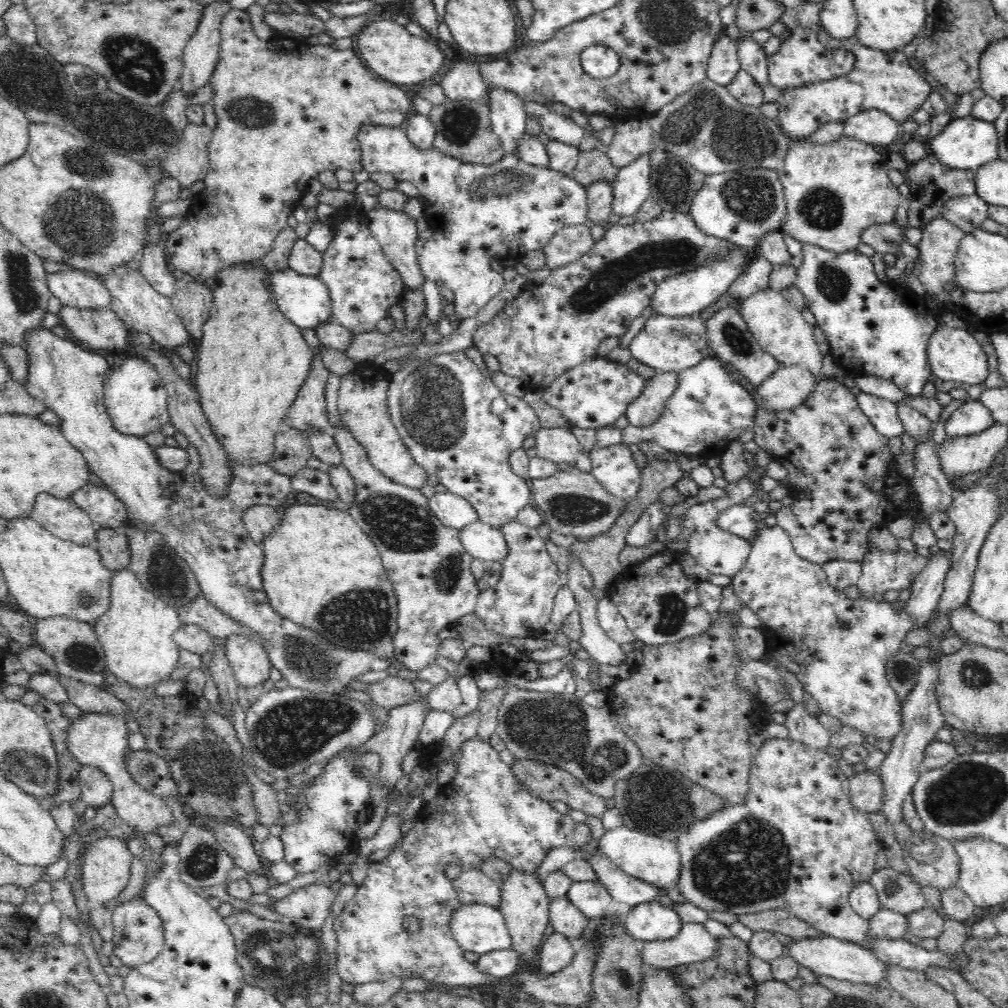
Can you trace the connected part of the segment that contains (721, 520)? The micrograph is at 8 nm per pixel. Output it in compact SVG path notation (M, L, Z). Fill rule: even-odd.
M732 506L718 516L718 526L728 534L754 542L762 530L762 522L756 520L756 510L752 506Z

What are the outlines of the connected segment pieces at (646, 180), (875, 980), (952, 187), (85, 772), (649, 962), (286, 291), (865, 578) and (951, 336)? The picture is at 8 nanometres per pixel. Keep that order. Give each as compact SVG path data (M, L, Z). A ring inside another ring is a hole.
M650 154L624 166L614 178L614 204L612 214L616 216L636 216L648 198L652 198L650 188Z
M816 936L816 938L788 938L786 940L786 956L798 960L802 966L810 968L816 976L828 976L834 980L850 980L856 984L882 984L886 974L886 964L880 962L874 954L864 950L858 944L844 942L832 936Z
M926 156L924 160L916 162L908 172L906 172L906 184L910 186L910 228L924 228L928 226L934 218L940 216L942 208L952 200L952 198L964 198L976 194L976 174L970 170L952 170L946 164L942 164L936 156Z
M80 766L78 780L82 784L82 802L92 808L106 806L114 796L114 784L110 778L96 766Z
M682 924L680 932L668 940L640 942L640 958L650 968L676 968L700 964L716 952L716 938L710 936L704 924Z
M284 268L270 272L270 276L266 278L266 286L270 288L270 296L278 304L278 310L298 328L314 330L318 324L332 320L332 298L328 286L322 280L318 280L318 276L302 276L292 268Z
M870 548L862 560L862 576L858 590L870 598L872 594L886 594L888 590L912 590L918 576L928 564L928 558L908 550L880 550Z
M938 324L938 328L934 330L934 334L928 340L926 358L928 358L928 364L932 368L932 374L944 382L954 380L954 382L964 382L966 386L978 386L988 376L986 354L978 346L978 342L968 334L968 330L946 328L944 324Z

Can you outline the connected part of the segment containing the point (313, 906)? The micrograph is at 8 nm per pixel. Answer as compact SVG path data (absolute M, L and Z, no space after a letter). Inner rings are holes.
M326 880L294 890L288 898L284 898L274 912L278 912L284 918L290 918L296 926L316 932L322 932L322 926L330 918L332 904L336 902L338 894L330 888Z

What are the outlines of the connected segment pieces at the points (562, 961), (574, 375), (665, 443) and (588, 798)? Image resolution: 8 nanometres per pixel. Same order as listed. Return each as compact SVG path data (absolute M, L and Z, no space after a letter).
M550 934L544 944L540 946L540 960L538 960L538 974L540 976L552 976L562 972L572 964L576 958L576 952L572 948L570 938L562 934Z
M590 358L580 366L568 370L560 378L556 378L546 390L542 390L544 402L562 410L564 418L578 428L584 430L600 430L606 426L614 426L622 416L626 416L628 406L642 394L646 380L628 370L628 366L620 362L612 362L610 358Z
M706 358L698 366L684 370L680 374L676 394L666 404L662 416L652 422L650 426L628 426L624 444L630 446L632 442L658 442L660 448L668 450L676 456L702 456L710 460L712 456L720 456L724 448L740 438L748 428L754 426L754 412L756 402L750 392L734 382L732 374L718 362L718 358Z
M516 760L516 766L514 766L514 776L516 780L528 788L530 794L546 800L546 802L552 802L552 800L560 800L564 802L570 810L580 810L584 812L586 816L592 816L592 818L602 818L610 808L606 806L606 798L590 792L582 780L578 780L576 776L572 776L570 772L558 768L558 766L550 766L550 764L544 764L544 762L532 762L532 760Z

